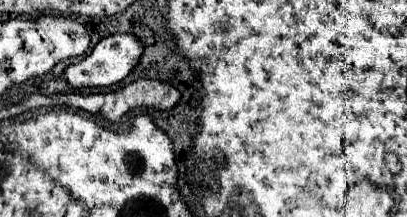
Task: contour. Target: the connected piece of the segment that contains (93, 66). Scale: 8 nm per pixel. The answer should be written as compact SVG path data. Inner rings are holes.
M113 34L103 38L89 56L85 56L81 62L67 66L65 70L65 78L73 88L93 88L93 86L111 86L121 82L131 70L133 66L139 62L143 54L143 48L139 44L137 38L129 36L129 34Z

